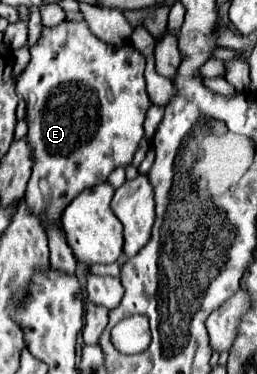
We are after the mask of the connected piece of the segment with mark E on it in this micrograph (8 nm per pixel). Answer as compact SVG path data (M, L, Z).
M64 20L60 26L56 28L44 28L42 30L42 36L38 40L38 44L30 50L32 54L32 60L30 64L26 66L26 70L18 76L16 80L16 92L22 94L22 98L26 100L26 120L28 120L28 138L30 138L30 146L34 146L34 154L38 154L38 162L34 164L34 174L28 182L28 188L26 188L26 206L28 210L40 218L44 230L48 230L48 226L58 226L62 228L60 224L60 218L62 218L62 212L64 208L84 190L84 188L90 188L90 186L96 186L100 182L106 182L110 172L114 168L120 168L120 166L128 166L136 154L136 150L140 148L140 142L144 138L144 118L146 118L146 112L150 108L150 100L148 100L148 94L146 94L146 86L144 86L144 66L146 66L146 60L144 56L132 48L132 44L124 44L122 48L112 48L112 46L106 46L102 40L98 40L86 26L86 22L70 22L70 20Z

